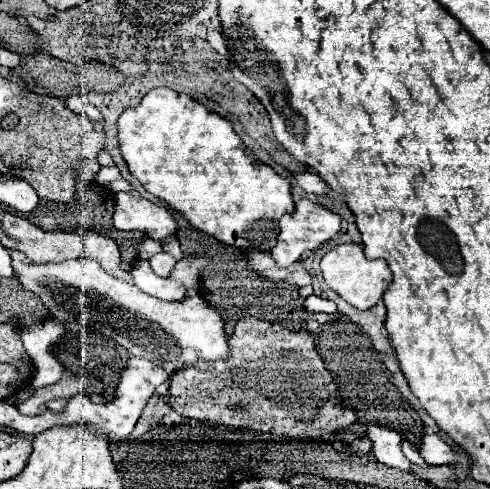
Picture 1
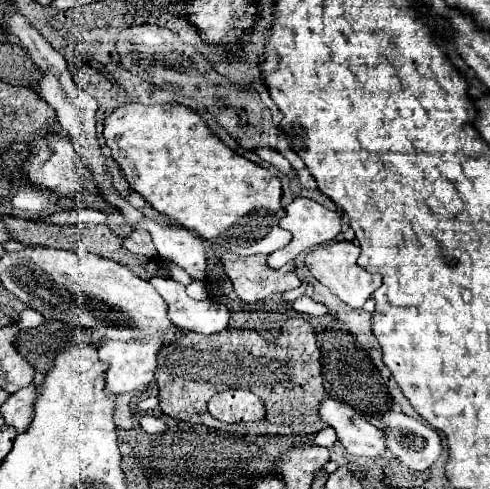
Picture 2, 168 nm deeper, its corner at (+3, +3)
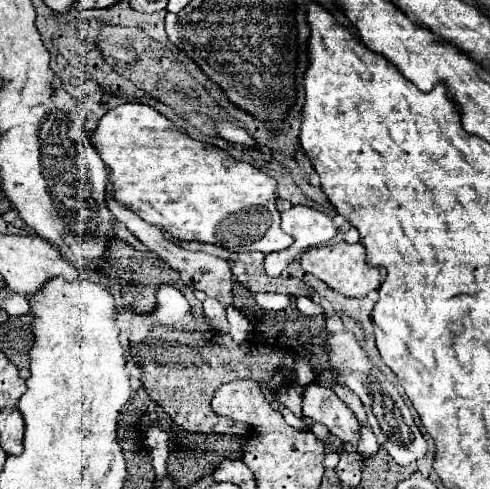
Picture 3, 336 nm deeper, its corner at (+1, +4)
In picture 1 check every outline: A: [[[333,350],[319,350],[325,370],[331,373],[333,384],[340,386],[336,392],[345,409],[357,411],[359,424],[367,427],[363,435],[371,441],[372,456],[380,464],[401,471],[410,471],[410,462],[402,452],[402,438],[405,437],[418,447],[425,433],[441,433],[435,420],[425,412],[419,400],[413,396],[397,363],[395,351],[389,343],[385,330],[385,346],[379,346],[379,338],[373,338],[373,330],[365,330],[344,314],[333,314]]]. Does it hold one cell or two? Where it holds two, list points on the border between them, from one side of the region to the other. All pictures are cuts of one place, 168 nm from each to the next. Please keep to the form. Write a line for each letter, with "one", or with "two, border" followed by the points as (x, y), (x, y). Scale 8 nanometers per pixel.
A: two, border (366, 425), (368, 423), (385, 425), (395, 429), (402, 437)

